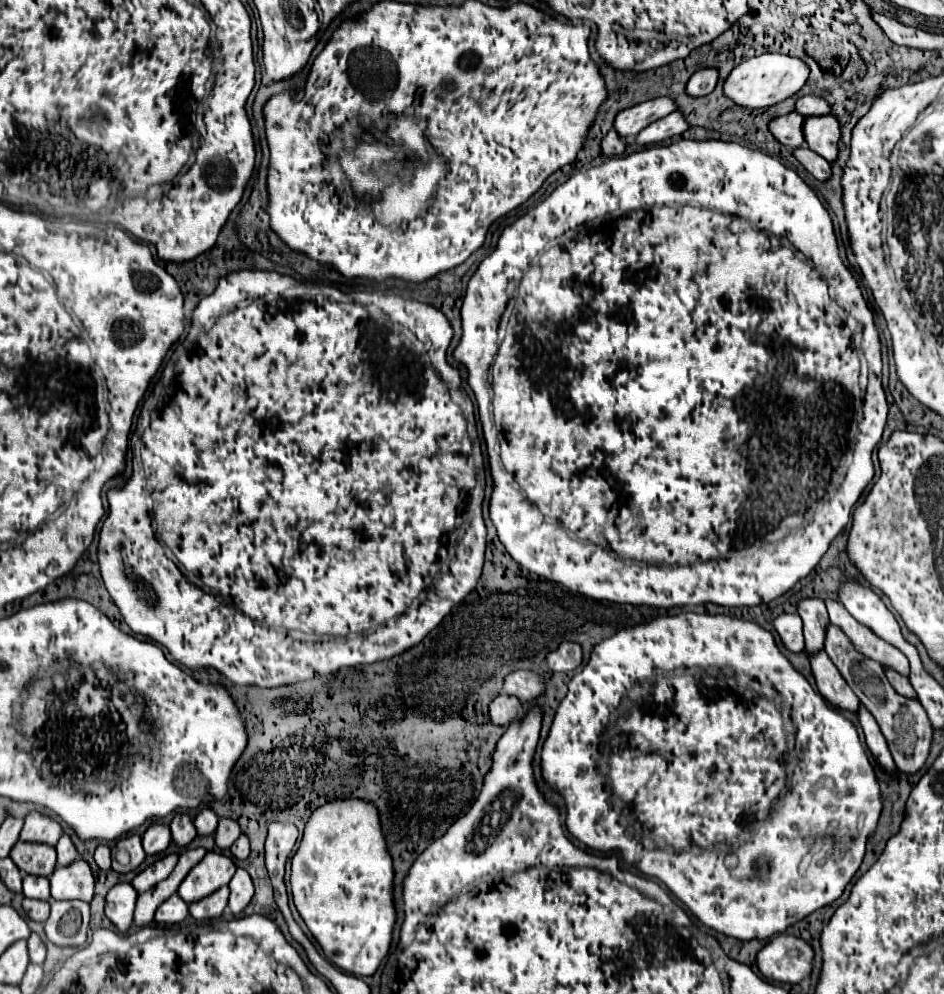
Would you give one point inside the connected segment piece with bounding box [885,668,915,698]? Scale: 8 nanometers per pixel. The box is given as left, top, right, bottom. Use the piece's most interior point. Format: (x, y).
(901, 683)

